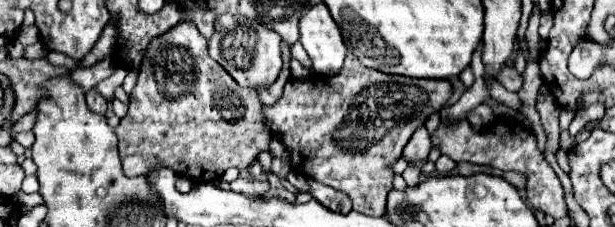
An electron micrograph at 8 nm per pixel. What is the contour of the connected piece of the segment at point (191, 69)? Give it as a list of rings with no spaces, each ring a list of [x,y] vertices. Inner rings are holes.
[[[181,21],[165,35],[153,39],[145,51],[145,59],[139,67],[139,79],[131,93],[129,113],[115,127],[119,137],[119,153],[125,175],[147,175],[157,163],[173,169],[179,177],[193,179],[197,183],[215,181],[225,169],[235,167],[239,171],[261,153],[269,151],[271,135],[267,133],[261,117],[261,101],[255,91],[237,87],[235,79],[209,57],[207,39],[191,21]]]

